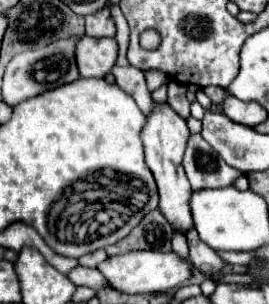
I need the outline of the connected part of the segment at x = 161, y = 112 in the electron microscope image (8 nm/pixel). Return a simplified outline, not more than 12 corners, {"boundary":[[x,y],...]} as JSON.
{"boundary":[[168,104],[142,130],[160,212],[188,234],[192,194],[180,164],[190,130]]}

